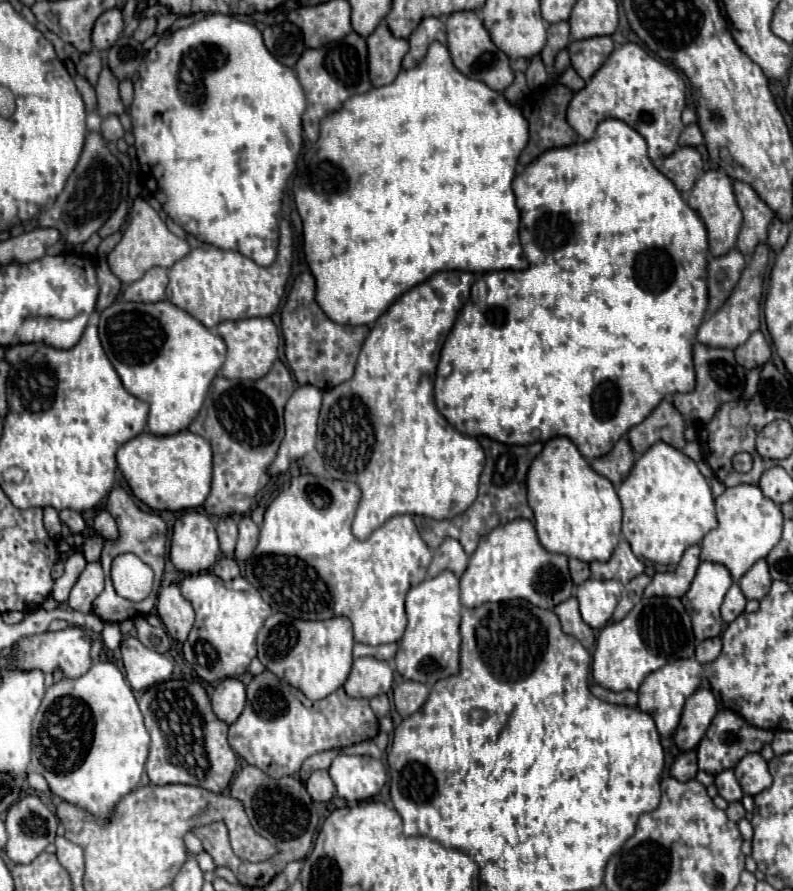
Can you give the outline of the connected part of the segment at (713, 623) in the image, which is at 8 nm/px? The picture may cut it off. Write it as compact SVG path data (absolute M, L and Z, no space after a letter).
M701 562L691 582L691 588L681 598L693 624L695 638L707 640L719 636L723 630L723 620L719 614L725 592L733 584L729 570L723 564Z

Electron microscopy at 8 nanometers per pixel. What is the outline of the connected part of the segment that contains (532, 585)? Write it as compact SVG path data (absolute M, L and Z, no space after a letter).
M525 518L511 520L483 536L475 554L469 556L469 566L461 576L461 604L465 608L515 598L529 600L539 608L555 608L573 594L575 584L569 576L567 556L547 552L537 540L533 522Z

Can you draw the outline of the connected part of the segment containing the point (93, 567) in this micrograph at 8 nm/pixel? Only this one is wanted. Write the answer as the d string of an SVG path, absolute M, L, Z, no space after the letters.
M87 564L83 574L79 576L77 584L71 590L69 606L79 612L91 612L91 604L97 598L97 594L103 592L103 570L101 564Z

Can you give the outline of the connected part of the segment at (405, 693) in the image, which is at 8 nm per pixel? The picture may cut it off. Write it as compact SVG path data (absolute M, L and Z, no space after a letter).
M405 680L393 690L393 702L401 718L407 718L413 712L417 712L423 706L425 698L427 698L425 684L419 684L413 680Z

